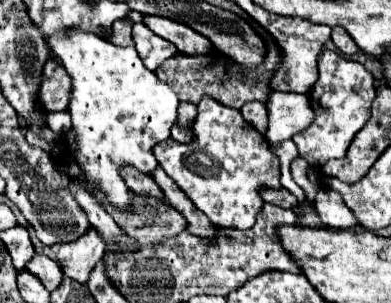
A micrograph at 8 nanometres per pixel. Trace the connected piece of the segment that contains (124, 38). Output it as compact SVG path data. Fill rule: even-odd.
M117 20L113 24L113 34L109 36L111 44L117 46L133 46L133 38L131 38L131 22L129 20Z

